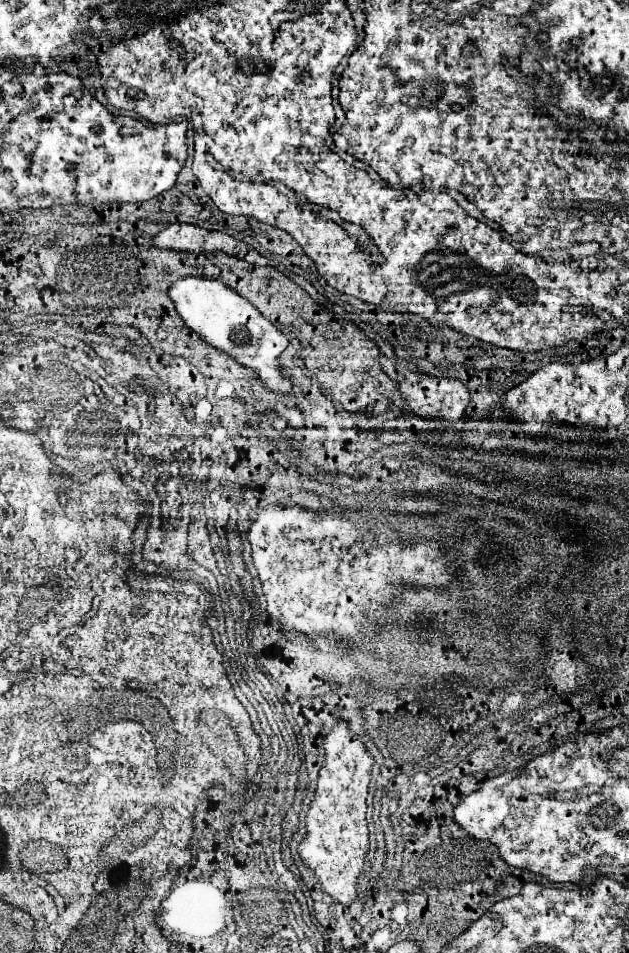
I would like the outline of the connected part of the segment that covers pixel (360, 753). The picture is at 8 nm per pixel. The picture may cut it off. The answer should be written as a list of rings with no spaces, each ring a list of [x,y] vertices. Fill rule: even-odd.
[[[341,717],[325,737],[325,751],[327,763],[319,769],[317,793],[307,813],[307,839],[299,845],[299,855],[319,879],[323,893],[347,907],[359,899],[359,877],[365,871],[365,857],[369,851],[365,811],[375,757],[367,751],[365,743],[347,729]]]

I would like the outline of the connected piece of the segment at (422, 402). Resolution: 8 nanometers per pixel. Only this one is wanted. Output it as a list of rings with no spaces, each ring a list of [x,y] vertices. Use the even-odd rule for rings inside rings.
[[[379,339],[379,361],[381,367],[387,371],[387,375],[399,385],[399,391],[403,395],[403,399],[409,405],[409,411],[421,417],[443,417],[443,419],[459,419],[463,417],[463,411],[469,403],[469,389],[465,387],[465,383],[461,379],[453,379],[453,377],[433,377],[427,373],[421,373],[417,369],[407,371],[407,361],[399,359],[393,351],[393,345]]]

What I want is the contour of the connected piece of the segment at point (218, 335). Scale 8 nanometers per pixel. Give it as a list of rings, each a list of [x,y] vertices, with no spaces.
[[[187,275],[171,283],[169,297],[175,303],[177,313],[185,321],[189,329],[199,333],[207,343],[225,351],[241,365],[259,373],[263,383],[275,393],[289,393],[291,381],[283,379],[279,373],[277,357],[285,351],[287,339],[285,335],[249,303],[243,295],[231,289],[221,279],[203,277],[203,275]]]

